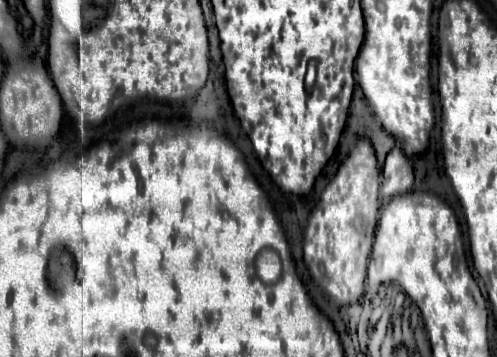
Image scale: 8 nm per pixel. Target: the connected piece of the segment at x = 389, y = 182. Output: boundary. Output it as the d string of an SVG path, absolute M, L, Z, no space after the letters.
M396 146L388 152L386 162L382 166L382 196L392 198L396 194L410 192L414 186L414 166L410 164L406 152Z

